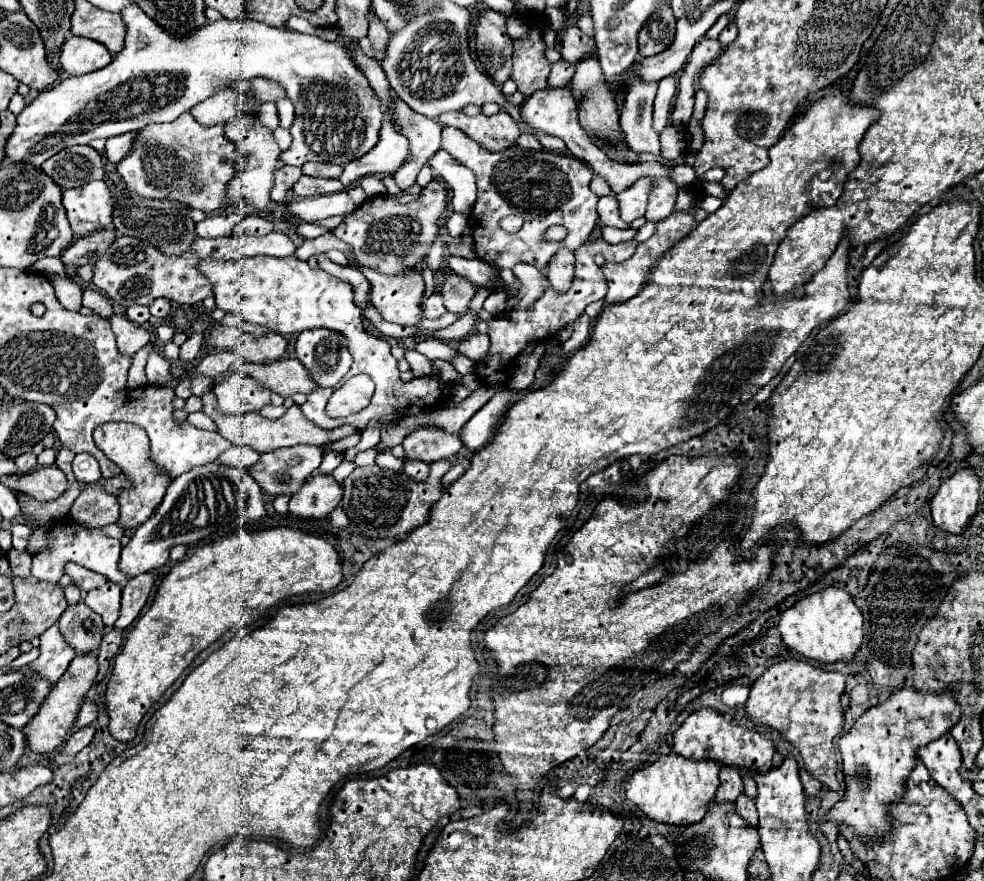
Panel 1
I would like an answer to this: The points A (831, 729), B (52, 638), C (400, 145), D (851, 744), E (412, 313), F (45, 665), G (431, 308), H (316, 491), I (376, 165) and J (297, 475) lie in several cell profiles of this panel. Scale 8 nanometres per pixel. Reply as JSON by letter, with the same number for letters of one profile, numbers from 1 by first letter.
{"A":1,"B":2,"C":3,"D":4,"E":5,"F":2,"G":6,"H":7,"I":3,"J":8}

